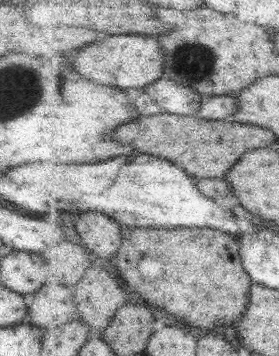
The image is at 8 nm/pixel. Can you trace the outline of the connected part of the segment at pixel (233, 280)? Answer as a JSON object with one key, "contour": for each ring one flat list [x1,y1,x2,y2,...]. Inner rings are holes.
{"contour":[[121,225,122,248,118,270,140,296,162,310,186,318,198,328,230,326,248,306,252,280,242,268,240,242,236,236,204,228,144,228]]}

